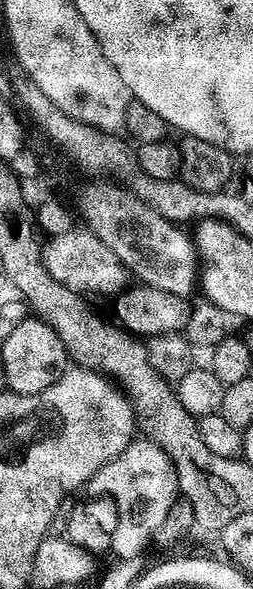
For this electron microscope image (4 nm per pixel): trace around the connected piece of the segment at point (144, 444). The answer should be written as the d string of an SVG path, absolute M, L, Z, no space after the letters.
M147 438L133 439L110 462L88 479L86 492L89 497L107 497L114 502L118 512L118 526L114 526L114 538L110 549L113 557L125 560L135 556L144 556L147 544L153 543L158 526L162 526L170 506L178 498L172 488L176 480L176 471L167 454Z

